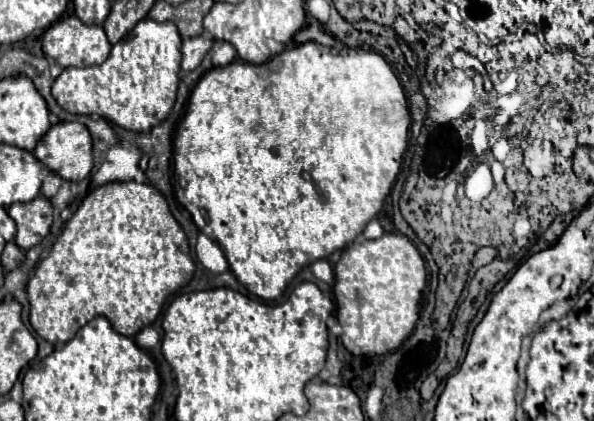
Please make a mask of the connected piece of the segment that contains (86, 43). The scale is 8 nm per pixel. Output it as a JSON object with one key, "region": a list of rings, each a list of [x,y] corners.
{"region":[[[68,16],[68,18],[62,18],[58,22],[54,22],[42,36],[42,50],[46,56],[50,56],[60,68],[70,68],[70,66],[96,66],[96,64],[102,64],[112,46],[102,30],[102,26],[88,26],[88,24],[82,24],[76,16]]]}

